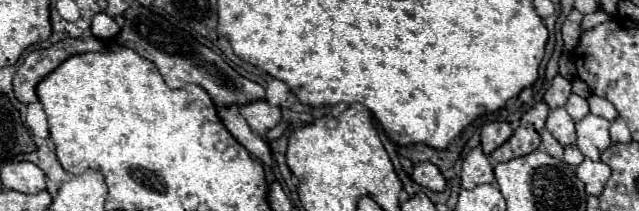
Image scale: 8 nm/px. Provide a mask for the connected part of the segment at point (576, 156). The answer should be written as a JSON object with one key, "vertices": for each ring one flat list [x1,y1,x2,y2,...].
{"vertices":[[564,146,564,162,570,166,578,166,584,160,582,152,576,146]]}

